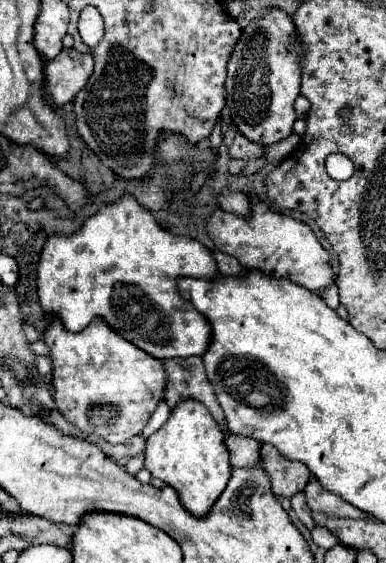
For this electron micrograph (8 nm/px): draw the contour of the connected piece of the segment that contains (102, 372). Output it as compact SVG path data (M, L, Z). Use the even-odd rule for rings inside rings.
M94 318L90 326L78 334L72 334L64 330L60 320L48 320L48 328L44 332L44 342L50 348L50 356L54 362L54 400L58 410L66 420L76 424L82 432L86 434L98 434L110 444L120 444L136 434L142 432L142 428L148 424L152 412L156 410L158 402L164 400L164 390L166 390L166 370L160 360L152 358L150 354L144 354L144 350L136 348L134 344L126 342L122 336L112 332L108 324L104 324L100 318ZM100 406L114 406L118 412L94 412Z

